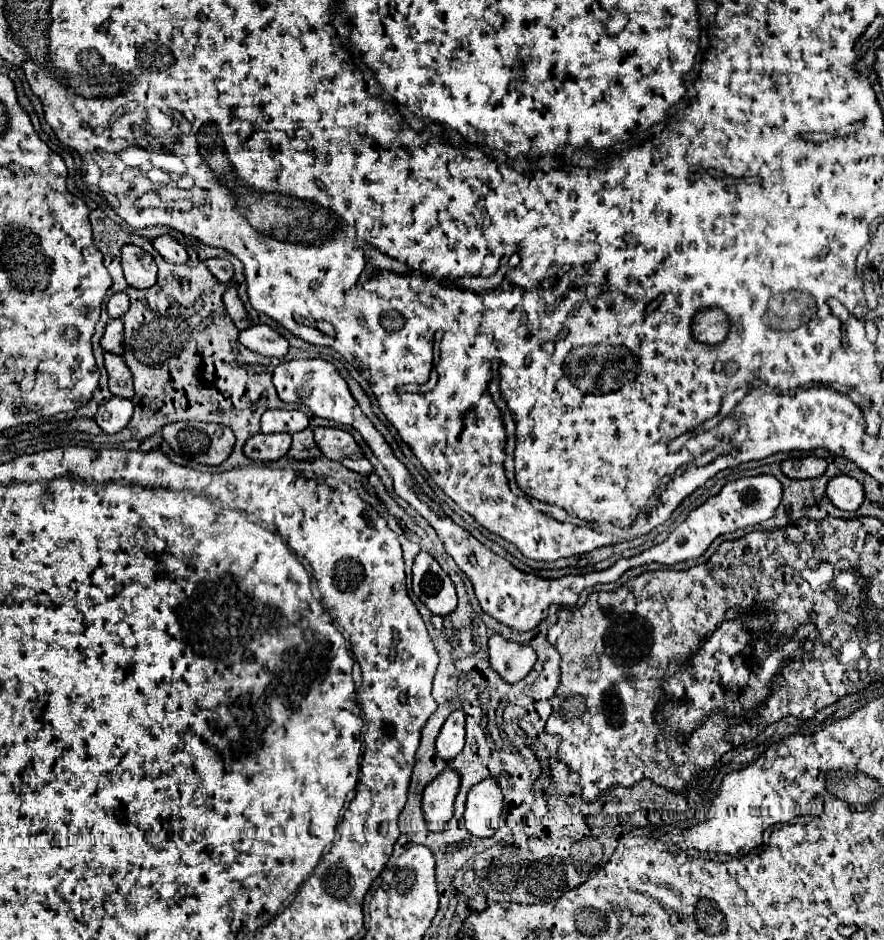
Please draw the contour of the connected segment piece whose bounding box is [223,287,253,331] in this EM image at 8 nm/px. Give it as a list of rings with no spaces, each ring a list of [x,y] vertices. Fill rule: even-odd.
[[[229,287],[229,289],[225,291],[225,295],[223,295],[223,303],[225,303],[227,313],[231,315],[231,319],[233,319],[235,327],[237,327],[239,331],[243,331],[243,329],[247,329],[247,327],[251,327],[251,325],[253,325],[253,321],[251,321],[249,313],[245,311],[245,307],[243,307],[241,299],[237,297],[235,287]]]

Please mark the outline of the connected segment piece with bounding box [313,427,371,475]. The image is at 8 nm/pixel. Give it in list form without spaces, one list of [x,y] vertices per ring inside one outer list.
[[[315,427],[315,443],[323,451],[325,457],[345,465],[355,473],[371,473],[371,463],[365,459],[361,447],[355,439],[337,427]]]

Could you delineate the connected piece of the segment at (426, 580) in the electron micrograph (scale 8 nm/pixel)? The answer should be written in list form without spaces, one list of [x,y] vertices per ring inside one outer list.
[[[421,551],[413,563],[413,593],[433,615],[445,617],[457,607],[453,581],[425,551]]]

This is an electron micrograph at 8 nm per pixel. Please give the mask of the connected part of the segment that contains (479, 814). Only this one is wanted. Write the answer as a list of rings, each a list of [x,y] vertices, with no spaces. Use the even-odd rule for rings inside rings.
[[[487,779],[471,787],[465,805],[465,829],[475,837],[491,837],[499,827],[503,795],[495,781]]]

